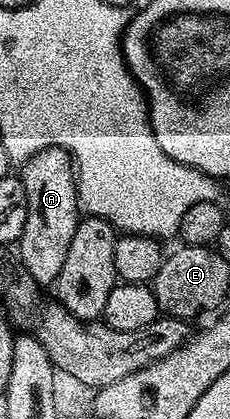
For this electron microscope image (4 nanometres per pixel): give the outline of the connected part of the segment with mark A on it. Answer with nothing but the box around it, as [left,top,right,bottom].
[19,148,79,286]

